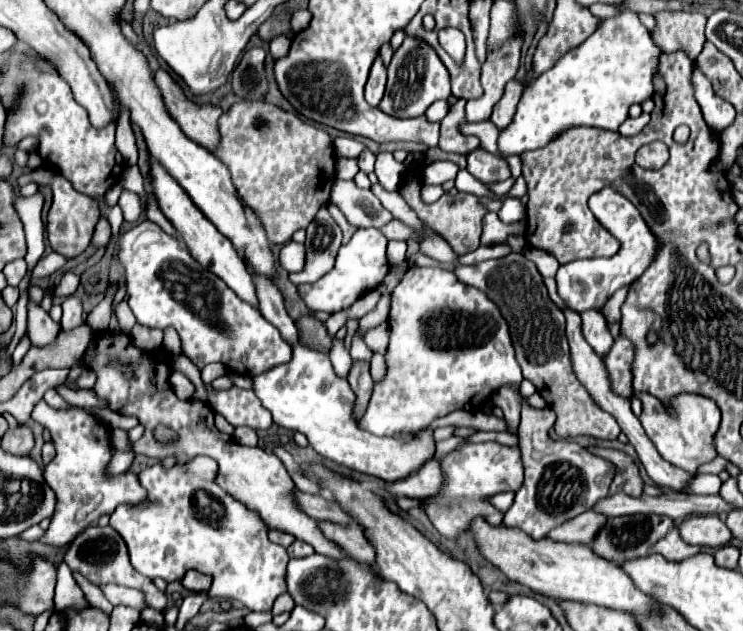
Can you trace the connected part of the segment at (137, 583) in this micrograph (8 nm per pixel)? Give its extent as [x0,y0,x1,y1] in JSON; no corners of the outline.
[63,526,167,610]

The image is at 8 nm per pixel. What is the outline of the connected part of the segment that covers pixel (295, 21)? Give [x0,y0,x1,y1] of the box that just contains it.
[291,9,312,33]

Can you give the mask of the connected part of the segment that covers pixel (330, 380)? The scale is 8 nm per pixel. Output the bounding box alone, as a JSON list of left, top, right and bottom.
[253,276,435,482]

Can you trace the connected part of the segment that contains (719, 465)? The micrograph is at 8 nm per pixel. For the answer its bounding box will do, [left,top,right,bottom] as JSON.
[697,458,727,474]

